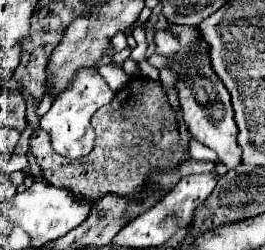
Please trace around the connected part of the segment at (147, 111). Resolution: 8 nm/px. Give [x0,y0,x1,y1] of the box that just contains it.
[30,77,186,201]

